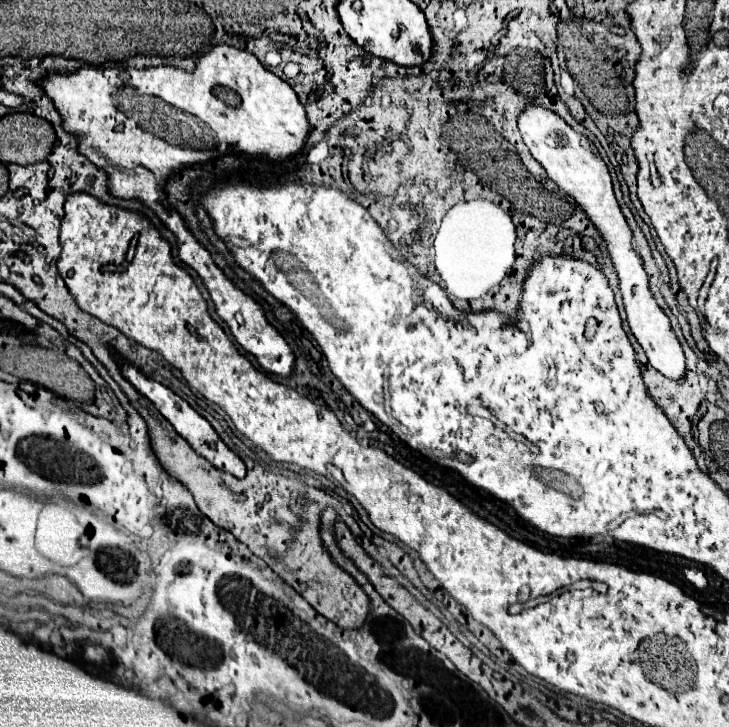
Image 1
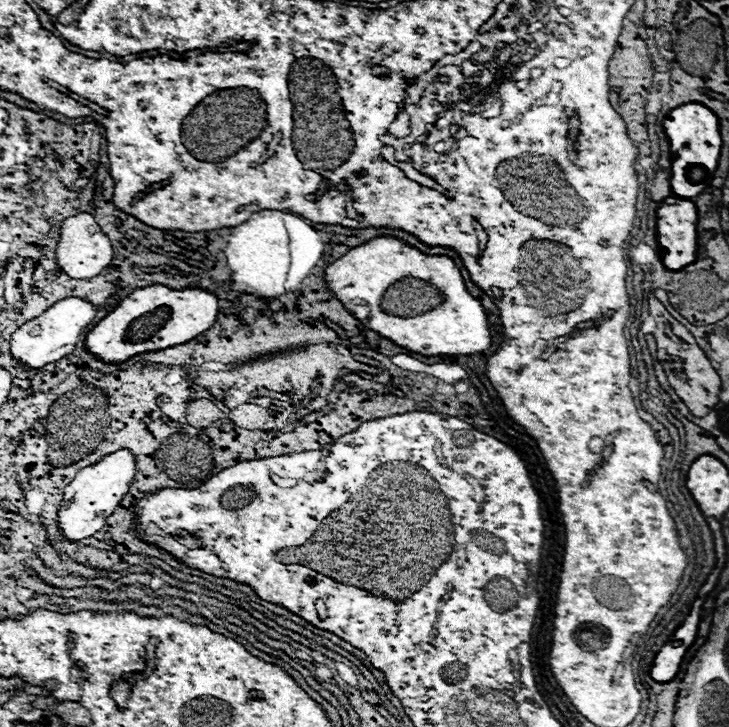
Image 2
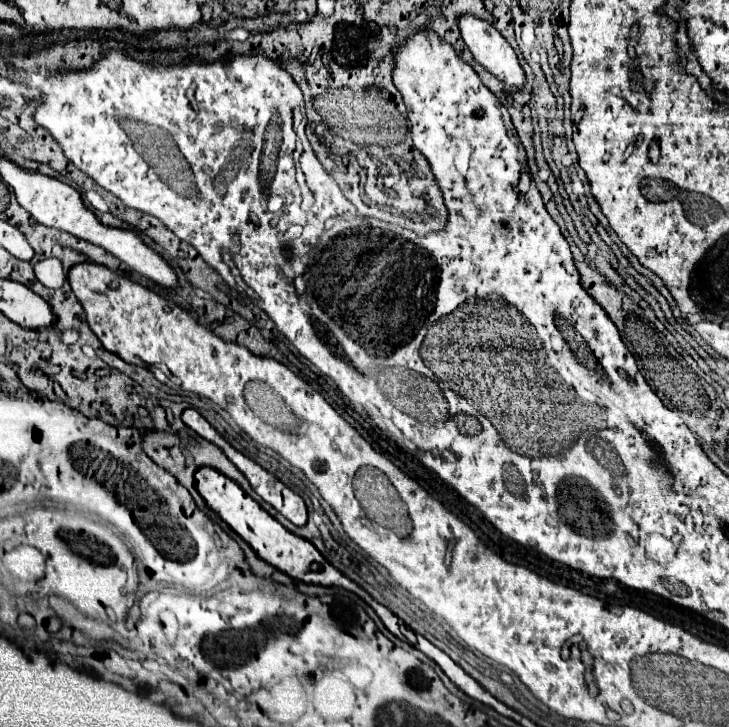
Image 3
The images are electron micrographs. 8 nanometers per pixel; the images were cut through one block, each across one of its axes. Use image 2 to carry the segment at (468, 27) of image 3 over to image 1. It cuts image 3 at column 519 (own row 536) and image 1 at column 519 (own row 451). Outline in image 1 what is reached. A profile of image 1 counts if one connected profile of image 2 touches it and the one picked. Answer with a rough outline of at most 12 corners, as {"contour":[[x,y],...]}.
{"contour":[[526,106],[524,144],[600,232],[650,366],[684,376],[596,146]]}

